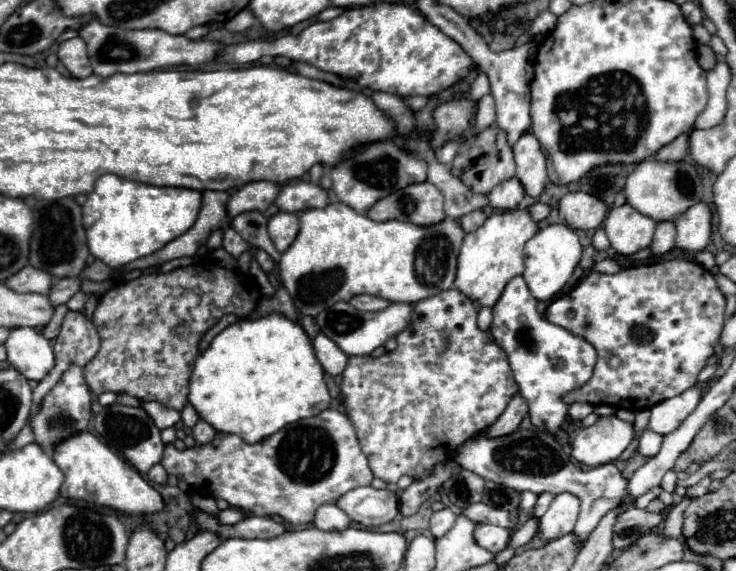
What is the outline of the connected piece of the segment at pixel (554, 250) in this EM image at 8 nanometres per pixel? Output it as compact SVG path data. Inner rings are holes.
M550 224L546 228L540 228L534 238L530 238L524 246L526 256L526 270L524 280L532 292L532 296L540 302L550 302L570 280L574 268L580 264L582 256L582 244L572 228L566 224Z

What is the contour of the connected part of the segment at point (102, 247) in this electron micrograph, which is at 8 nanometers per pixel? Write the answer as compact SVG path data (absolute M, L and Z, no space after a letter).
M104 174L96 180L94 192L82 206L84 228L90 254L104 260L108 268L120 272L136 258L150 256L164 244L182 236L198 218L202 192L190 188L160 188L128 180L116 174Z

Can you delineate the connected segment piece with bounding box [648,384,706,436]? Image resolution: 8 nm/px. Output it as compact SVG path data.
M706 384L694 386L694 388L686 390L686 392L682 392L680 396L674 396L674 398L668 398L668 400L656 404L650 410L650 424L648 424L648 428L652 428L652 432L662 434L662 436L674 432L694 412L696 404L702 398L704 386Z

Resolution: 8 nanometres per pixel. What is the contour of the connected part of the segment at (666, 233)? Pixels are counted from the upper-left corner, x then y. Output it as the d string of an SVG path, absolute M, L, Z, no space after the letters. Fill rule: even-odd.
M660 222L656 226L656 234L650 244L652 256L664 256L666 252L670 252L674 248L674 238L676 238L674 222Z

